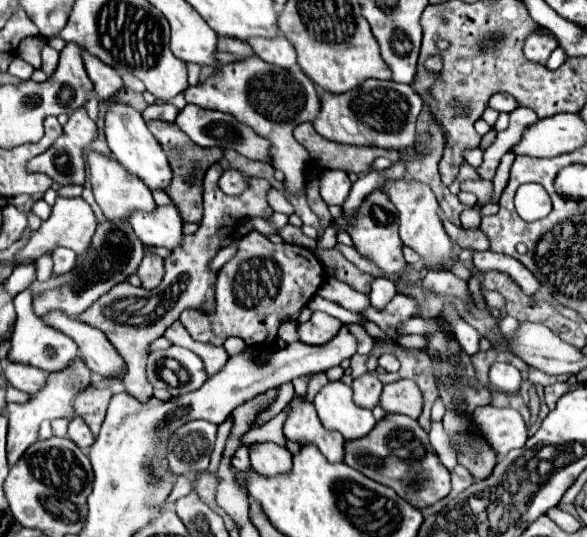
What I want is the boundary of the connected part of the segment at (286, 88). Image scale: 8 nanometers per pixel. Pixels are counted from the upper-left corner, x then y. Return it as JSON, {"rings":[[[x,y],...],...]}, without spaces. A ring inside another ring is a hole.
{"rings":[[[250,57],[250,61],[236,61],[236,65],[224,65],[204,83],[188,87],[184,91],[188,103],[196,103],[204,109],[216,109],[234,115],[238,121],[250,125],[258,135],[272,141],[272,167],[284,171],[286,189],[294,195],[302,193],[306,187],[304,171],[308,171],[310,153],[294,139],[292,131],[304,121],[314,121],[320,111],[320,99],[314,89],[312,79],[294,65],[292,69],[280,69],[260,61],[260,57]]]}

